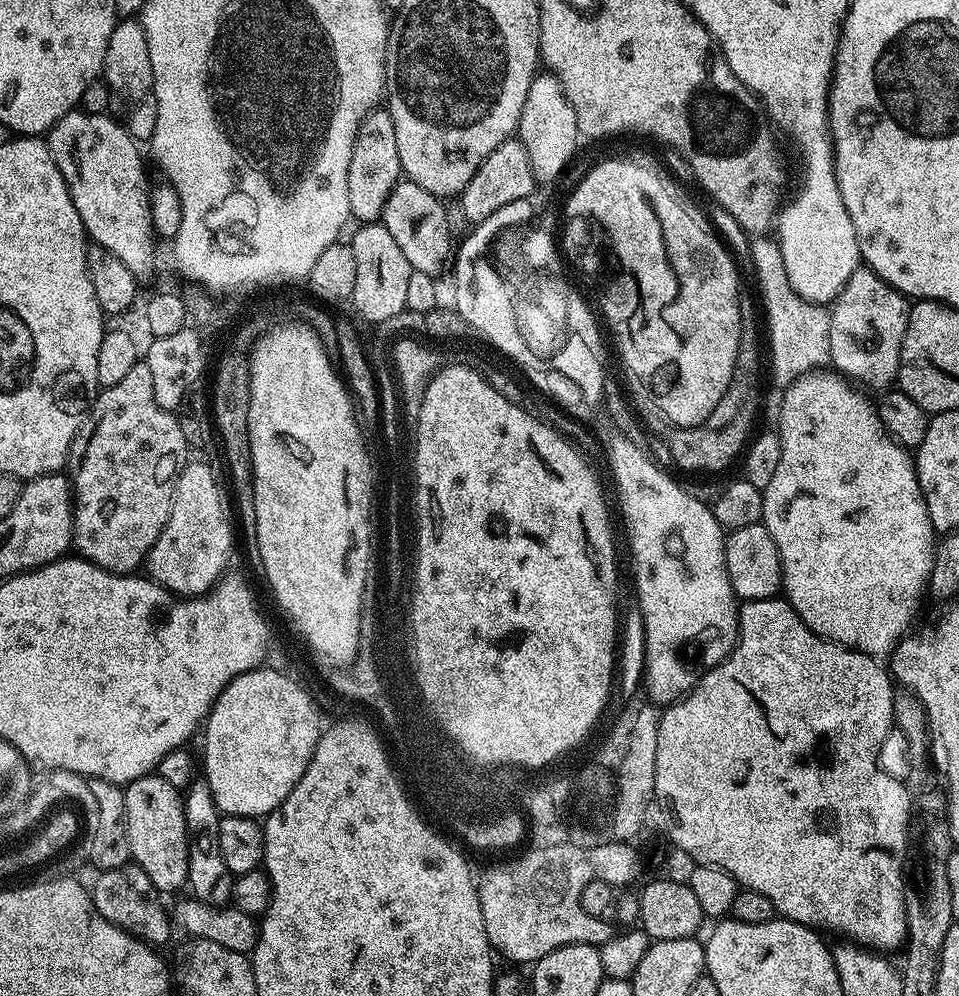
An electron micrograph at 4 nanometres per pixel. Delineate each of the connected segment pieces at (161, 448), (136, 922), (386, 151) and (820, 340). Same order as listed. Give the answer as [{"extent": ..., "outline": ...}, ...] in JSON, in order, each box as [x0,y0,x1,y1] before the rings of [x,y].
[{"extent":[67,362,190,574],"outline":[[[137,362],[122,382],[103,389],[91,401],[88,415],[72,440],[67,467],[70,471],[70,487],[74,493],[72,509],[72,548],[83,559],[97,564],[103,572],[132,574],[145,563],[148,551],[158,542],[172,509],[172,495],[182,465],[189,459],[190,449],[186,434],[182,434],[179,419],[173,413],[162,410],[154,402],[154,385],[150,366]]]},{"extent":[90,862,173,946],"outline":[[[129,862],[118,866],[114,870],[106,870],[97,875],[97,880],[90,884],[90,895],[92,905],[98,910],[98,914],[102,918],[106,918],[114,926],[118,926],[129,936],[137,936],[139,940],[145,941],[153,946],[161,946],[172,936],[173,921],[170,919],[170,912],[164,909],[162,894],[154,886],[154,882],[150,882],[150,878],[146,874],[146,870],[142,870],[139,864]]]},{"extent":[346,108,402,222],"outline":[[[376,108],[369,112],[363,120],[355,138],[354,150],[350,154],[350,170],[346,178],[346,190],[350,190],[350,210],[352,216],[360,222],[376,222],[383,217],[384,207],[394,190],[394,186],[402,179],[400,159],[398,158],[398,146],[395,141],[394,122],[390,118],[387,109]]]},{"extent":[750,236,830,388],"outline":[[[768,236],[755,237],[750,243],[750,262],[756,270],[760,302],[768,318],[772,378],[778,388],[788,387],[798,377],[825,367],[830,361],[830,316],[825,305],[807,300],[791,286],[779,241]]]}]

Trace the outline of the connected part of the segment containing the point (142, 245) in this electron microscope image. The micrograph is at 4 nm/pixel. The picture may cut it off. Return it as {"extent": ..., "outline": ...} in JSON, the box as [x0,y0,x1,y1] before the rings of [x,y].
{"extent":[46,110,158,278],"outline":[[[83,110],[68,112],[53,128],[49,128],[46,143],[66,182],[74,210],[78,210],[78,218],[82,218],[87,239],[114,254],[114,258],[120,259],[129,268],[130,274],[138,278],[150,275],[156,264],[158,236],[153,227],[150,183],[144,173],[144,160],[140,157],[141,145],[111,115],[99,116]]]}

